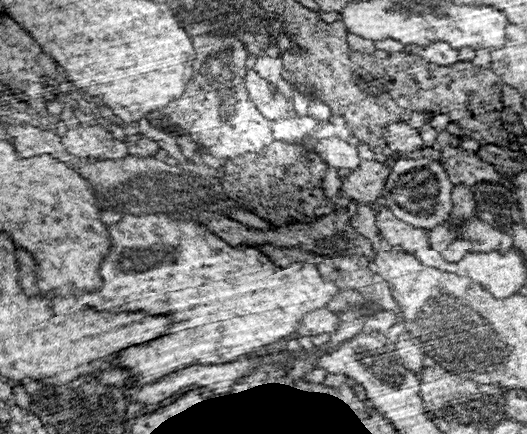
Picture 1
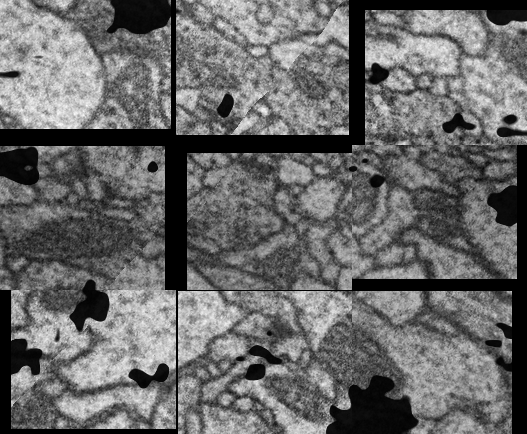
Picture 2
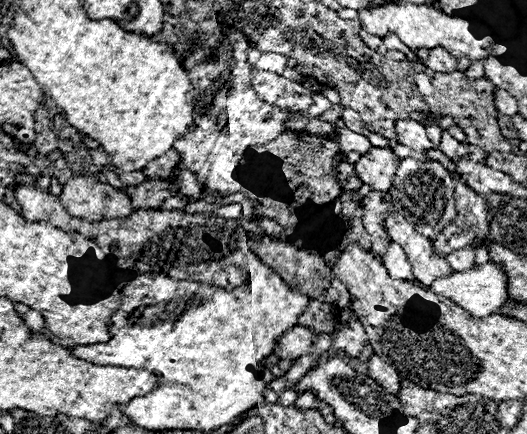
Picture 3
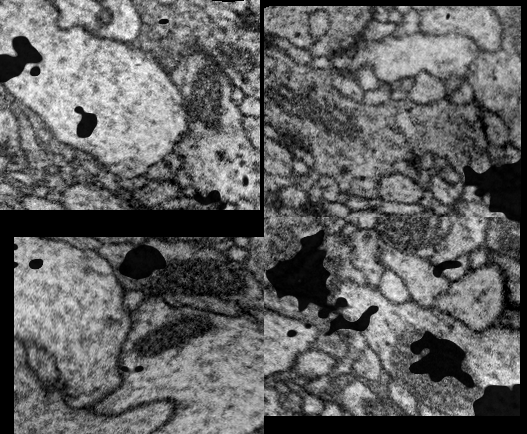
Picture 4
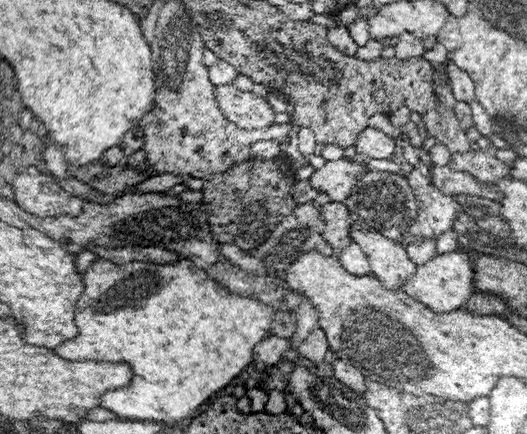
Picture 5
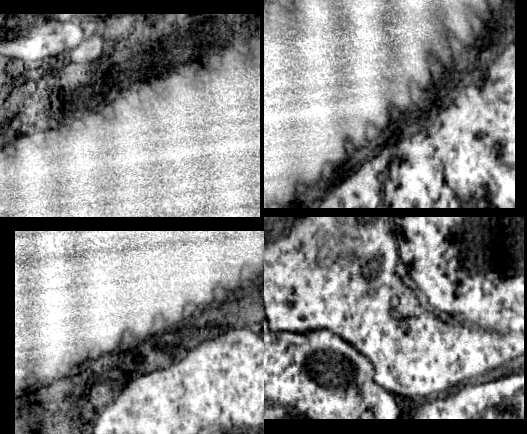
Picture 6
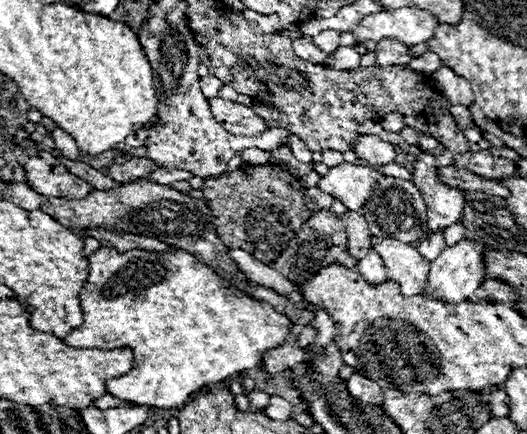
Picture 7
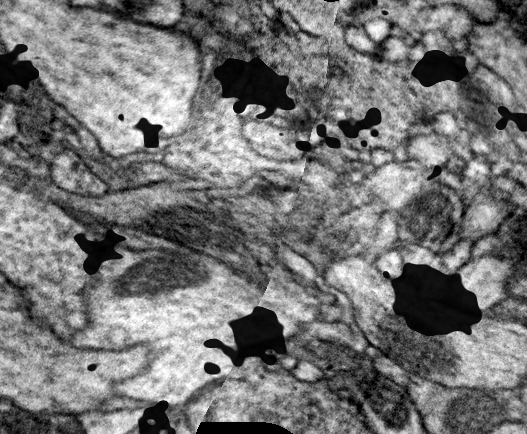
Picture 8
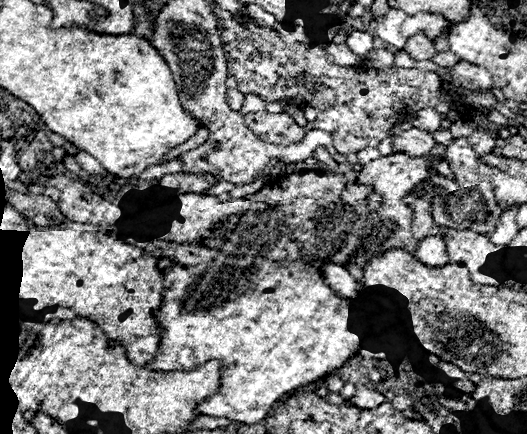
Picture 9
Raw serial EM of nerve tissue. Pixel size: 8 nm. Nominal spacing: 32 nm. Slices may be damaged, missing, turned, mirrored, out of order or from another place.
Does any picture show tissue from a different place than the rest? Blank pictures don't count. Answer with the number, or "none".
6

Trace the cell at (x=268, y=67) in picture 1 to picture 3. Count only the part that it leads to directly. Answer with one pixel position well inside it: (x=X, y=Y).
(x=277, y=62)

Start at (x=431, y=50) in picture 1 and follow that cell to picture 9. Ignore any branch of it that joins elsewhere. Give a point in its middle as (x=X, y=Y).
(x=419, y=47)

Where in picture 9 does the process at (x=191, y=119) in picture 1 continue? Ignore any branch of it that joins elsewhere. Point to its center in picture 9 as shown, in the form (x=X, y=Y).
(x=186, y=36)

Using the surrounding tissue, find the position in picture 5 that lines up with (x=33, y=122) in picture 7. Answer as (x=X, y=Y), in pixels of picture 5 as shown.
(x=23, y=124)

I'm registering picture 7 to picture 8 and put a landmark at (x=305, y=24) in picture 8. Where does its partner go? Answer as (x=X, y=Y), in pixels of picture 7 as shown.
(x=253, y=3)

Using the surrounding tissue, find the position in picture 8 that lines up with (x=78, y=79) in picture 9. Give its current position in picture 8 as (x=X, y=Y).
(x=93, y=59)

